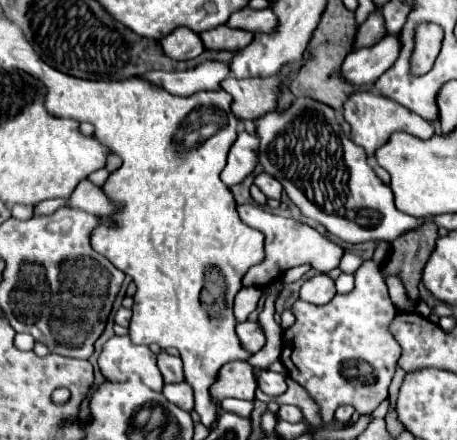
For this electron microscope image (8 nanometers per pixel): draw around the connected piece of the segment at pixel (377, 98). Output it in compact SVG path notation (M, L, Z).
M356 91L352 93L346 103L344 103L344 119L350 123L352 127L352 141L356 145L362 145L368 153L368 157L372 157L372 153L378 149L378 145L382 147L388 137L396 131L404 131L410 135L416 135L418 139L430 139L434 135L434 129L428 121L424 121L420 115L412 113L410 109L406 109L404 105L386 99L384 95L378 93L370 93L370 91Z

